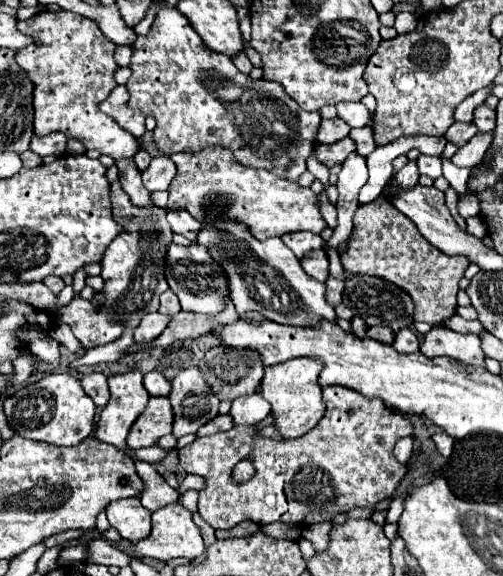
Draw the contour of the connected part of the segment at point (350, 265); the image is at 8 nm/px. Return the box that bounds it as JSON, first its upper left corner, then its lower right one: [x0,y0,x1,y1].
[342,197,470,325]

